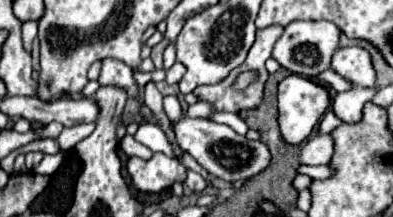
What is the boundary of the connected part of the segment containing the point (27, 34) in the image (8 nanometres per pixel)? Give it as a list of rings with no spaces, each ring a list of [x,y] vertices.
[[[26,20],[22,24],[22,40],[24,40],[24,48],[30,52],[32,40],[36,38],[36,22],[34,20]]]

